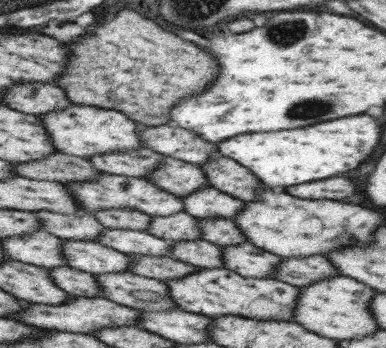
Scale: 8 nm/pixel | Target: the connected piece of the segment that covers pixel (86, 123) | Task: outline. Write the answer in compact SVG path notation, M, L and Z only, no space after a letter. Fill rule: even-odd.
M72 103L71 106L61 110L38 114L37 118L45 125L45 130L57 153L87 159L89 156L125 152L142 146L142 140L138 135L139 124L116 110Z

